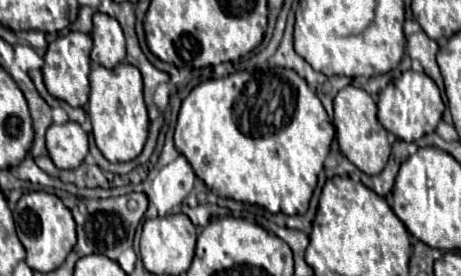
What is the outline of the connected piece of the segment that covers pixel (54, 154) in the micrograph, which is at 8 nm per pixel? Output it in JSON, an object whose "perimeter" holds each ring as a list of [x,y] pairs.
{"perimeter":[[[67,121],[63,125],[51,125],[45,135],[47,153],[59,169],[75,169],[89,153],[87,133],[79,123]]]}

